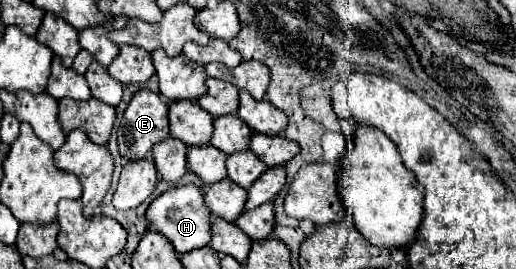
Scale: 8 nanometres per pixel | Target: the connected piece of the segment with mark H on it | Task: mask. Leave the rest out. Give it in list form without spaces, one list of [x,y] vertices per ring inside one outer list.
[[[184,185],[184,187],[174,187],[156,197],[148,211],[148,229],[164,235],[176,249],[176,253],[188,253],[200,247],[206,247],[210,243],[210,211],[204,205],[204,193],[196,185]]]

